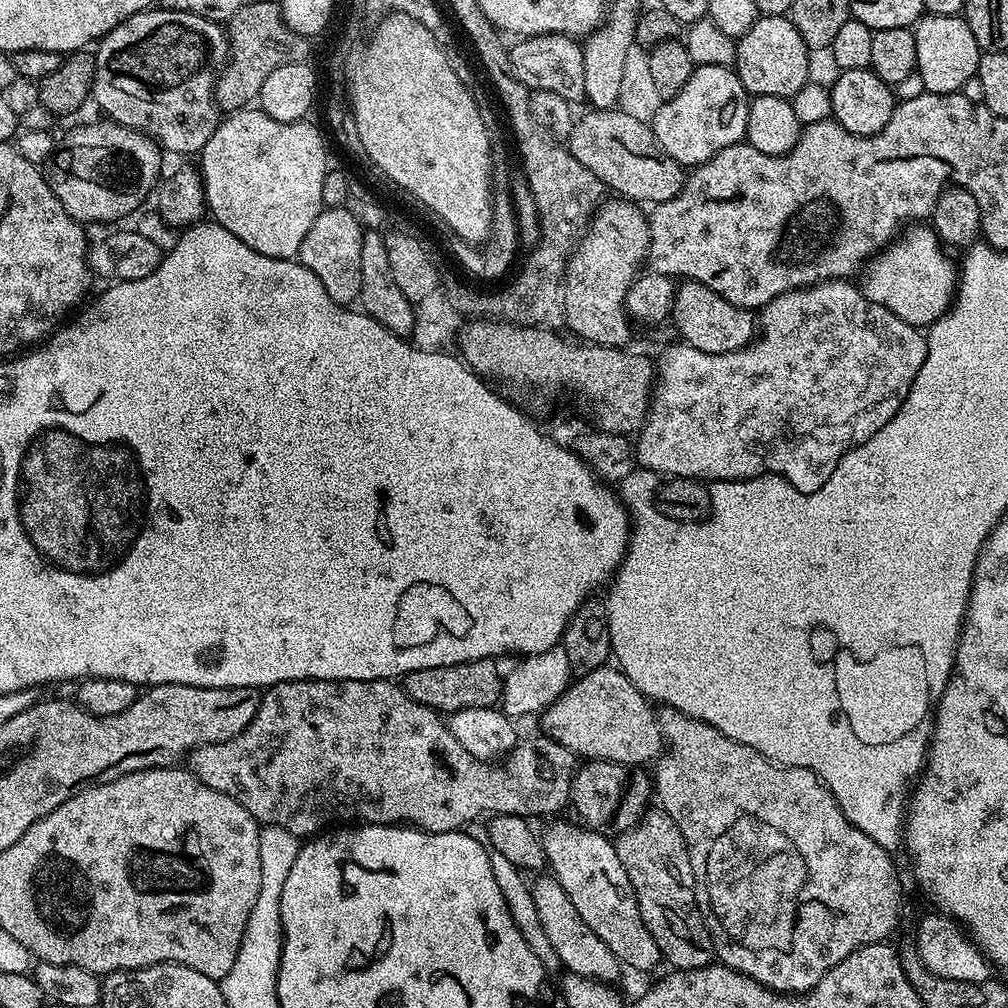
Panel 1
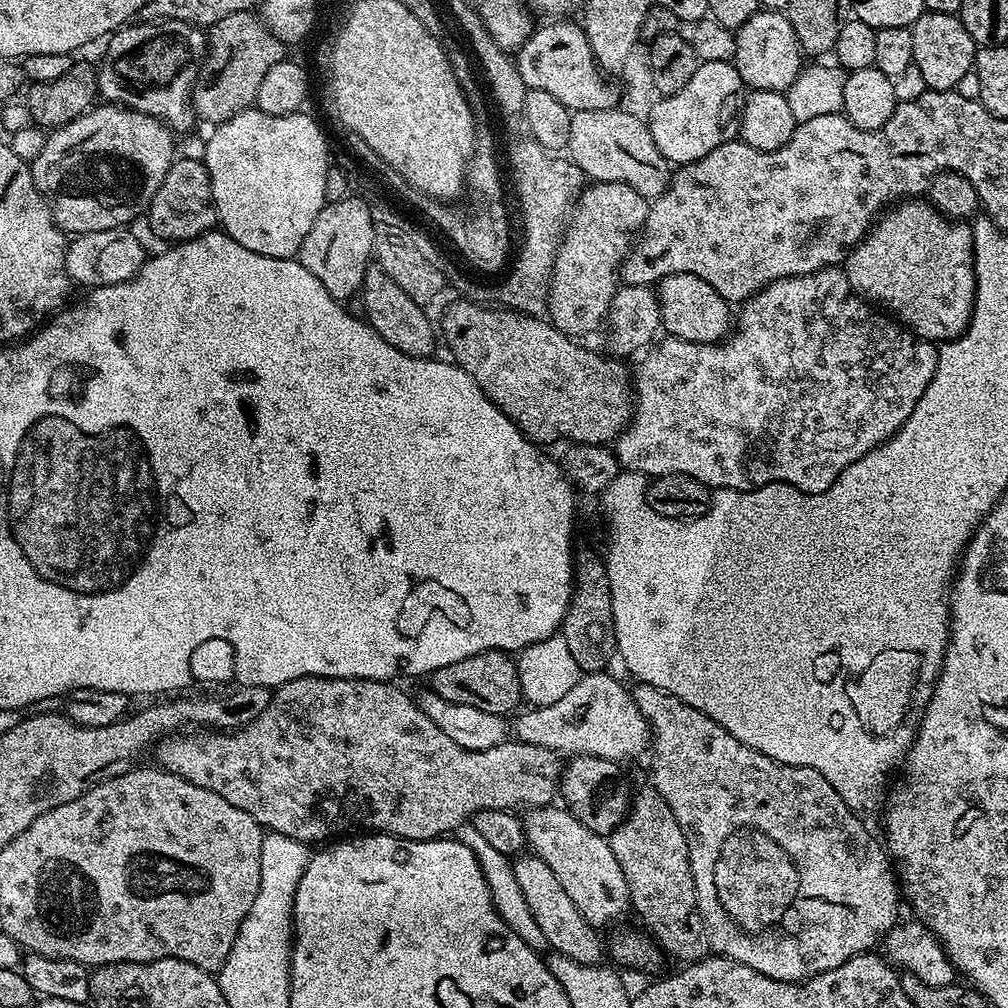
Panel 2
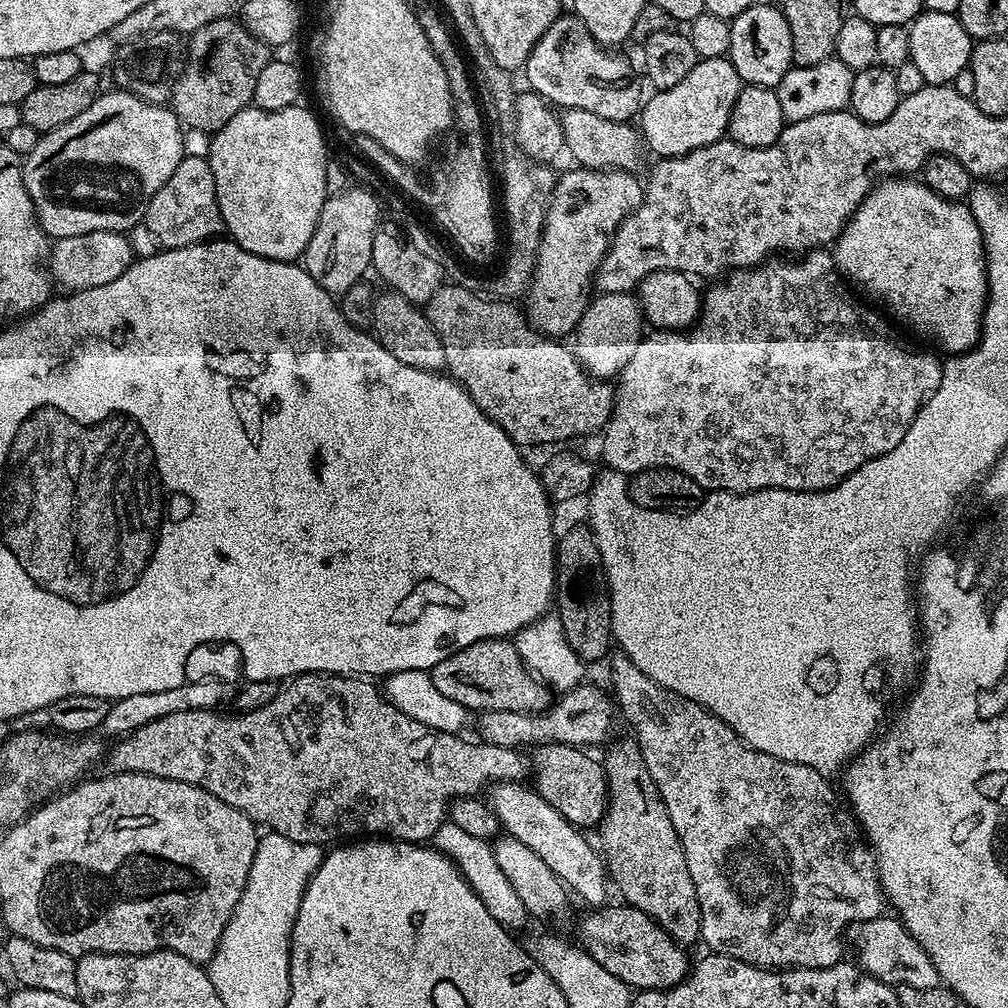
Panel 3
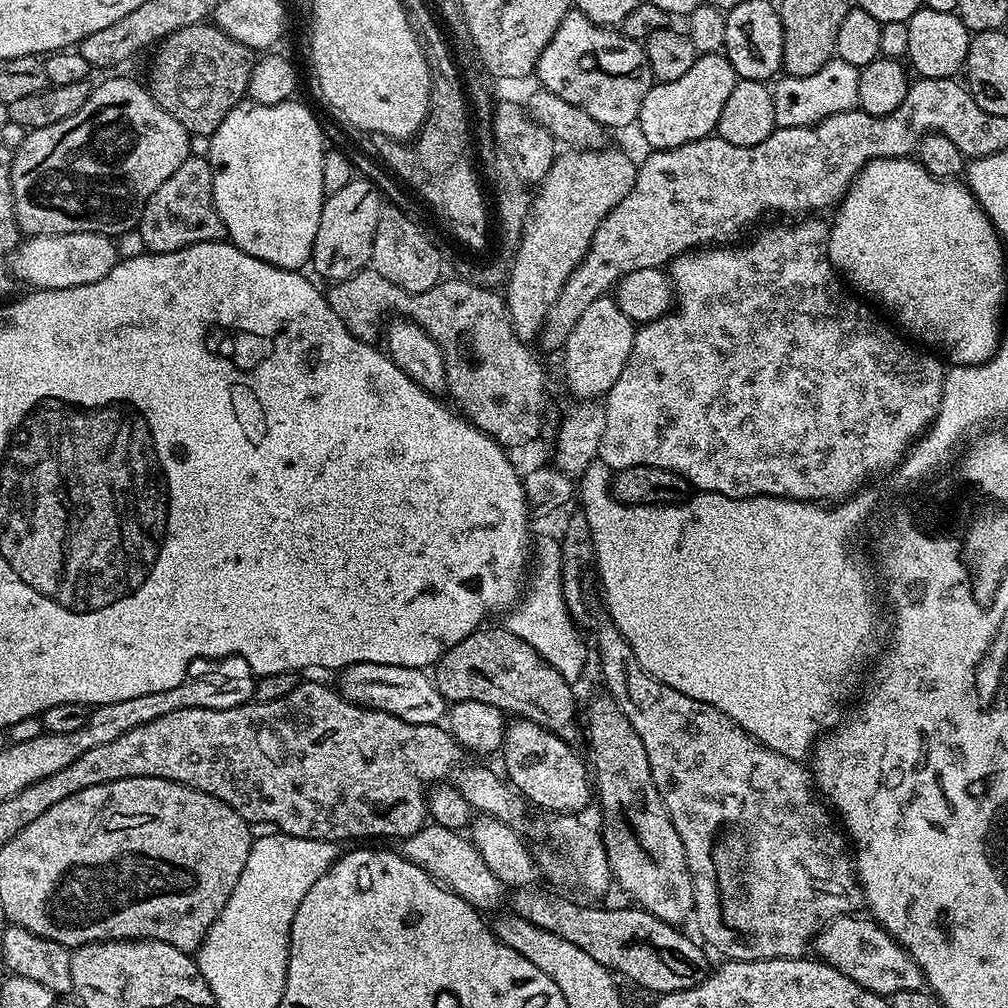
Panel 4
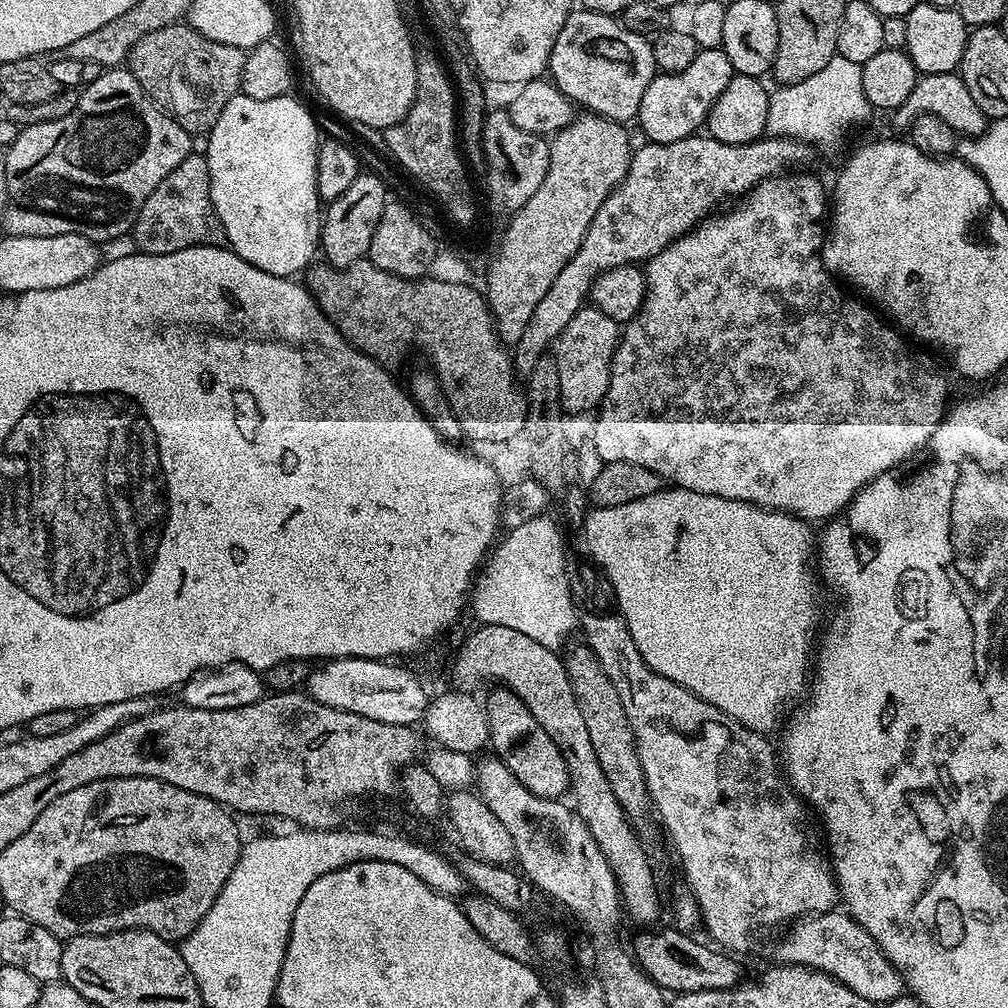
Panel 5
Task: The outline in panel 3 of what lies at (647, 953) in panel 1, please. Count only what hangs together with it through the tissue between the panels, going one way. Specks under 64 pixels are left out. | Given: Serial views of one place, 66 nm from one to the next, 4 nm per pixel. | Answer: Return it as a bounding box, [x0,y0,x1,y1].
[487,782,610,906]

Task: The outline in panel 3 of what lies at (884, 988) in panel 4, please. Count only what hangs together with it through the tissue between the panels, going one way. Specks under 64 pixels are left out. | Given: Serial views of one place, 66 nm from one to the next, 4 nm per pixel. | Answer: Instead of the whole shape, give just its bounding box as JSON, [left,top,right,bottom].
[851,914,942,990]

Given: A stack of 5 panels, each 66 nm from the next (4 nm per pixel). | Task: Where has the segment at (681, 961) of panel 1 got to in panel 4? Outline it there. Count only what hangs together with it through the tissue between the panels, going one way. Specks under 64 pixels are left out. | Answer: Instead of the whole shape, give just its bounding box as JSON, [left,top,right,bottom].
[588,694,696,926]

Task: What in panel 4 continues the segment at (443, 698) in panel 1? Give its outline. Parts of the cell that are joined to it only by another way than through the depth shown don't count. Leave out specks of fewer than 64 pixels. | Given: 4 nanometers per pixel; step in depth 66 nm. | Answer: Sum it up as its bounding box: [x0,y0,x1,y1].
[434,626,576,742]

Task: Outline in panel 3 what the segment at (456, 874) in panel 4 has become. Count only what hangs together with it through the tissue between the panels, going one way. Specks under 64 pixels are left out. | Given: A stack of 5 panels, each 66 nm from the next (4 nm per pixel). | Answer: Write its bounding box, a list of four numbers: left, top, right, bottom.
[434,822,530,930]

